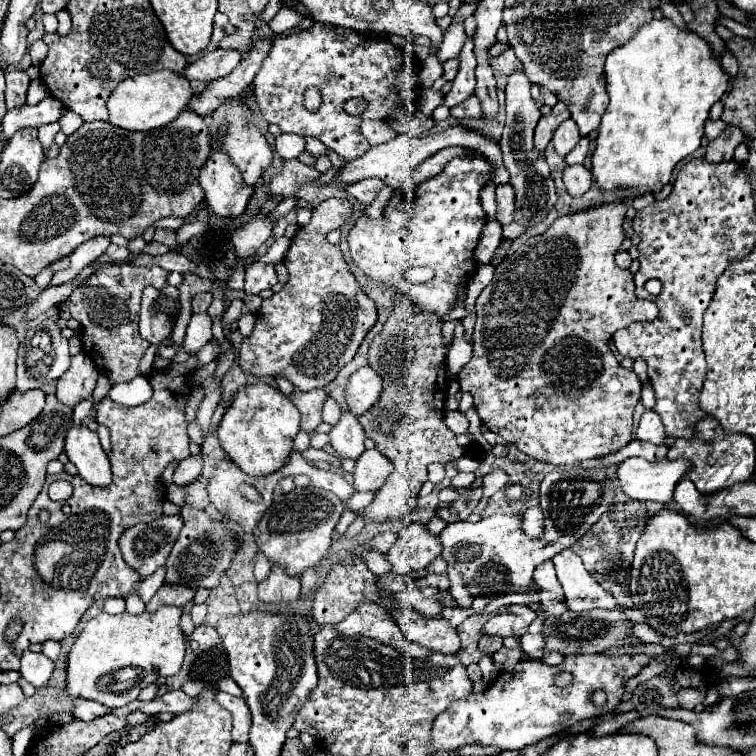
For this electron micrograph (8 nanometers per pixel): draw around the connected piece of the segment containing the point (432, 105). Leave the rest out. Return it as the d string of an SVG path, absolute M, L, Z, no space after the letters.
M422 89L420 99L418 99L418 109L424 115L432 115L432 111L444 103L444 93L436 89Z

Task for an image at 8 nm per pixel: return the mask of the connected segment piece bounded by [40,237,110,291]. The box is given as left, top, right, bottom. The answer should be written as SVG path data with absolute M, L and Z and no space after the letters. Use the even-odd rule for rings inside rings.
M94 237L94 239L88 239L86 243L82 243L82 245L70 255L70 267L68 267L66 271L54 273L50 285L45 288L40 288L41 291L60 285L60 283L72 281L92 259L100 257L100 255L108 249L108 245L110 245L110 237Z

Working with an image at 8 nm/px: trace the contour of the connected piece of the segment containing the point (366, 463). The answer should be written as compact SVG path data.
M366 449L354 469L354 489L356 491L378 491L386 477L392 473L394 465L378 449Z

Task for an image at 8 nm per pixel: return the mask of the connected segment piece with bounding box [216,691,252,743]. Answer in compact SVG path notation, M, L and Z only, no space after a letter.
M222 691L216 695L216 699L224 709L228 709L232 713L232 719L234 719L232 737L234 737L234 741L246 743L248 731L250 731L250 721L252 721L246 701L242 697L234 697L234 695L228 695L228 693L222 693Z

